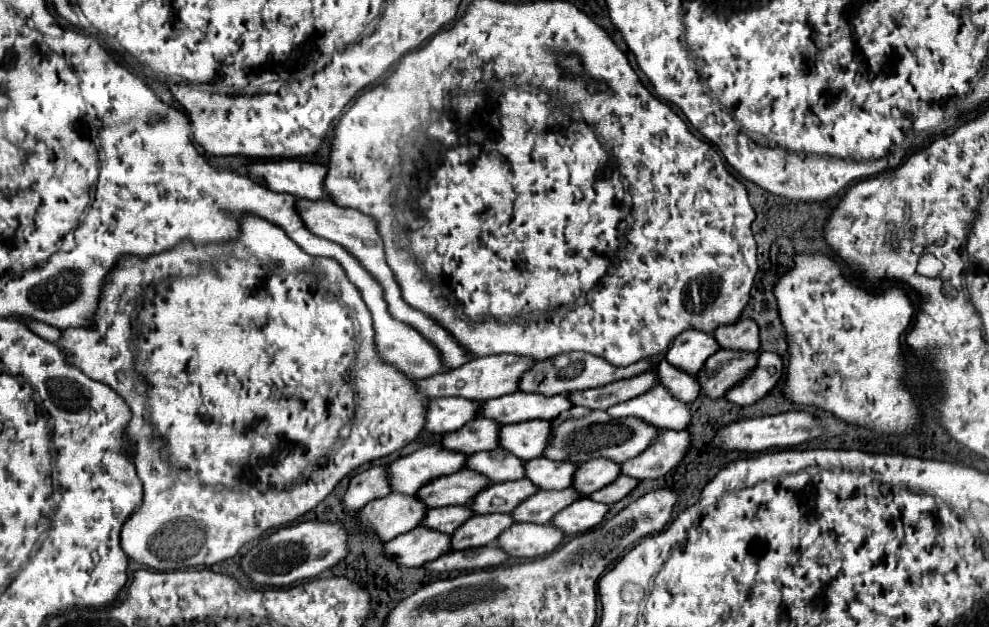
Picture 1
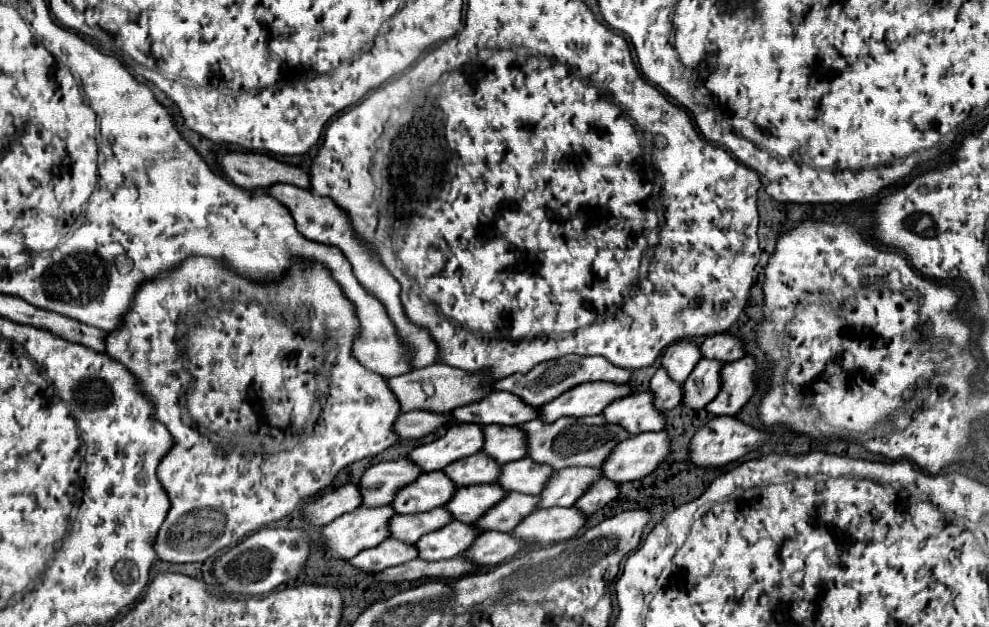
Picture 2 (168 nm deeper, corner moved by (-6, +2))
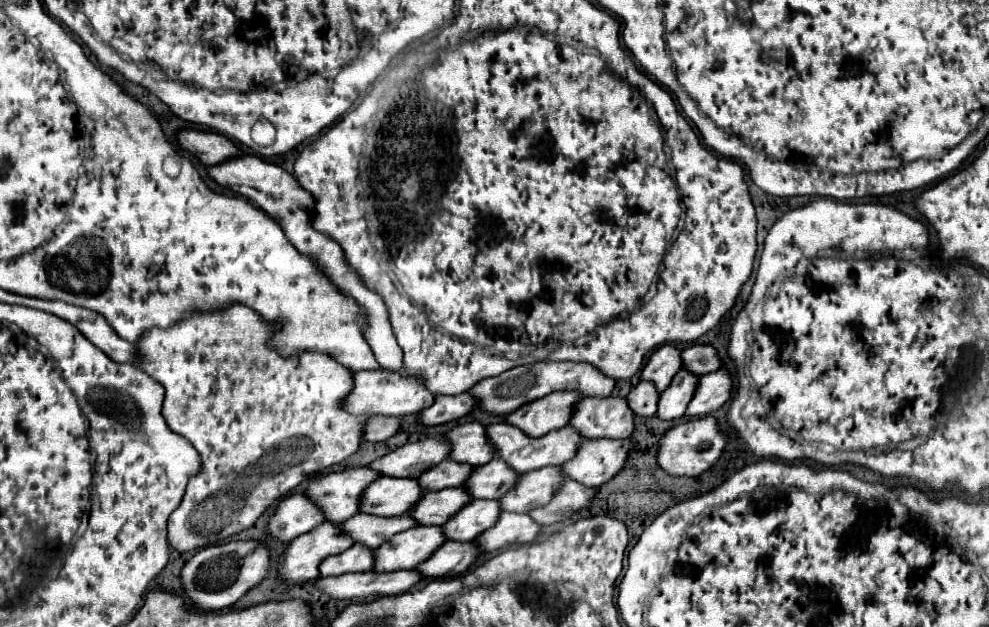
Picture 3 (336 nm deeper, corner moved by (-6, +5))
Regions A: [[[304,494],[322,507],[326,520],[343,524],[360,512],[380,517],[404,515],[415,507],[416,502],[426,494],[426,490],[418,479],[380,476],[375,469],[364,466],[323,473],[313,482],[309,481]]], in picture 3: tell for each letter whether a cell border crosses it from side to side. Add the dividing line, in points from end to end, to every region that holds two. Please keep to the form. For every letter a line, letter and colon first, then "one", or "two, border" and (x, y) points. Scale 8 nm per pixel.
A: two, border (381, 476), (372, 482), (362, 493), (359, 507), (361, 511)

